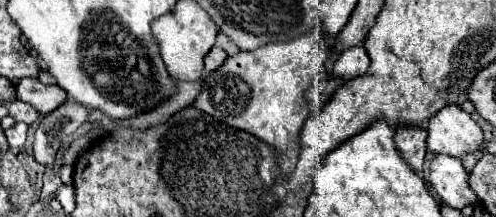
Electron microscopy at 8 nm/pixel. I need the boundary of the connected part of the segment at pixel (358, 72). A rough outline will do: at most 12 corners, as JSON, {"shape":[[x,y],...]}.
{"shape":[[363,46],[339,54],[333,74],[343,80],[363,76],[369,58]]}

